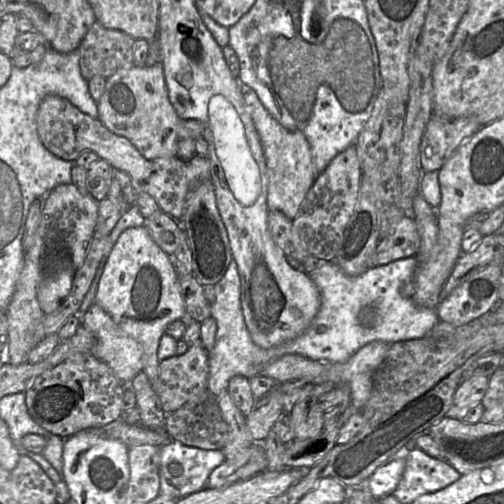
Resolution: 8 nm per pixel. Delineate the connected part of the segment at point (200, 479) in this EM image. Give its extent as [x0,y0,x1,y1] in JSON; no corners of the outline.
[159,441,225,498]

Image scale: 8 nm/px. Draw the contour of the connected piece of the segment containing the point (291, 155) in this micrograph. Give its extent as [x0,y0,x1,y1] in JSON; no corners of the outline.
[243,87,317,219]

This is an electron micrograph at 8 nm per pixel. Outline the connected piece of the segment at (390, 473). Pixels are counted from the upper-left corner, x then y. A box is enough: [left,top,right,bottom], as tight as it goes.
[365,448,409,498]

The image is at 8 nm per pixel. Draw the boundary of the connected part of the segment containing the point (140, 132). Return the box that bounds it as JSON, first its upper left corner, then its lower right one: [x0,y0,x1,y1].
[97,61,204,160]

